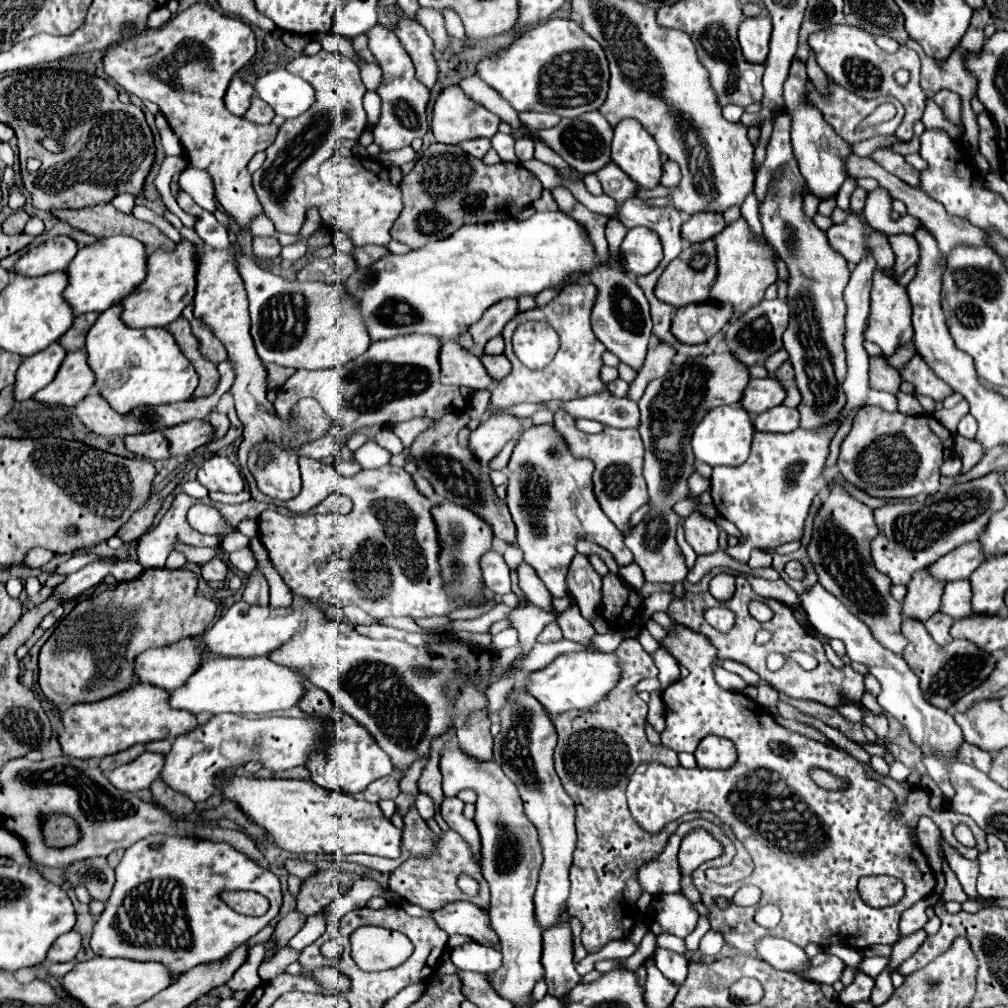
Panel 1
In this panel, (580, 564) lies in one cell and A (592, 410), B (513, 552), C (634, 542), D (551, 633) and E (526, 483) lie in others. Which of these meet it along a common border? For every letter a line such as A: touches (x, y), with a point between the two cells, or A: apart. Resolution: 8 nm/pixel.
A: apart
B: apart
C: apart
D: apart
E: touches (566, 574)

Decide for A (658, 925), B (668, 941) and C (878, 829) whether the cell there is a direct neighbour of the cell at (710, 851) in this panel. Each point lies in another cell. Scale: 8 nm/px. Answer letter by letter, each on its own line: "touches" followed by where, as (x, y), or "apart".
A: touches (686, 897)
B: apart
C: touches (700, 864)

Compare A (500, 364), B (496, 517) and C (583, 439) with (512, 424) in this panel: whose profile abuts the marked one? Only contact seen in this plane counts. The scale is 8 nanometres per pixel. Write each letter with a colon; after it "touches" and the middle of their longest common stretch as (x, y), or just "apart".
A: apart
B: touches (476, 457)
C: apart

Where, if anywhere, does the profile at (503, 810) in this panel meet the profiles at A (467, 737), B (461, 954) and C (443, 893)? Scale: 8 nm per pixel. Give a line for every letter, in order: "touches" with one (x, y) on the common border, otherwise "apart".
A: touches (473, 757)
B: touches (501, 961)
C: touches (488, 887)

